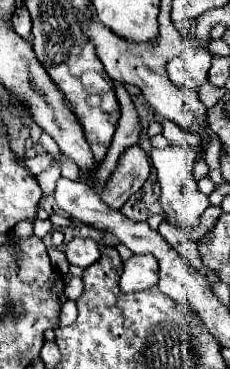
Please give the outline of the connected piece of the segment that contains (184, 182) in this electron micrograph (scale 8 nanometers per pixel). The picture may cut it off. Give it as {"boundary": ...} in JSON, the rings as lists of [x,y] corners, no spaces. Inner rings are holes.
{"boundary":[[[169,144],[167,148],[153,148],[151,152],[153,166],[157,168],[157,178],[161,184],[161,206],[167,214],[167,222],[181,226],[183,230],[191,232],[199,224],[199,216],[209,206],[209,200],[205,194],[197,192],[197,182],[193,178],[193,166],[195,166],[195,152],[187,146]]]}

